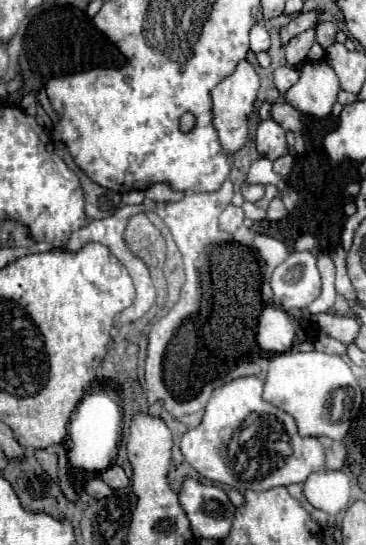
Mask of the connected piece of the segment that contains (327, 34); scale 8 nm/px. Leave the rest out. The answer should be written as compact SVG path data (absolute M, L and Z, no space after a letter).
M318 23L314 27L314 31L316 31L316 41L324 49L328 49L334 43L334 35L336 35L336 25L334 23Z

